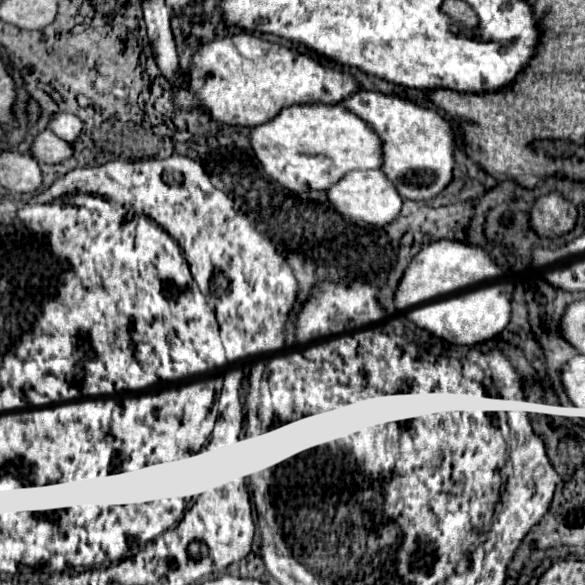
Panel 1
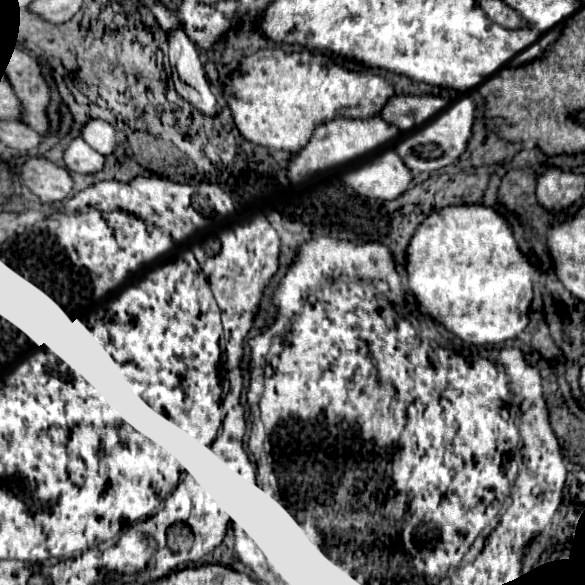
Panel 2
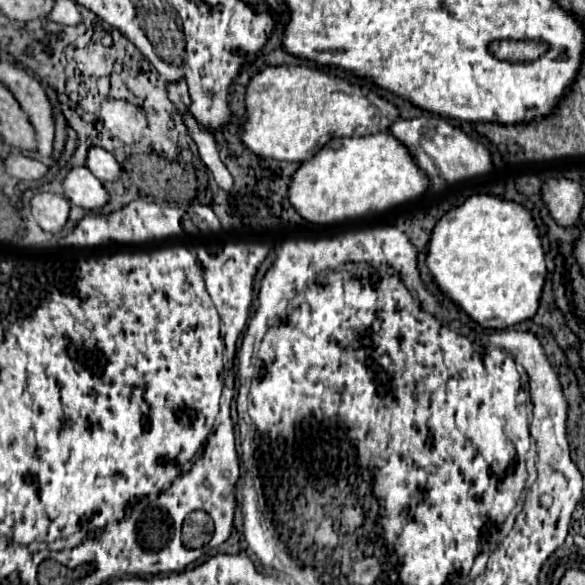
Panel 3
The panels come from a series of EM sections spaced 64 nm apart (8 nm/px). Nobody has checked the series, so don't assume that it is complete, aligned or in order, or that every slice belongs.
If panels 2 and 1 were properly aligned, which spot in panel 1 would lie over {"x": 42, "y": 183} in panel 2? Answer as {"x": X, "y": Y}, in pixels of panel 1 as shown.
{"x": 21, "y": 179}

